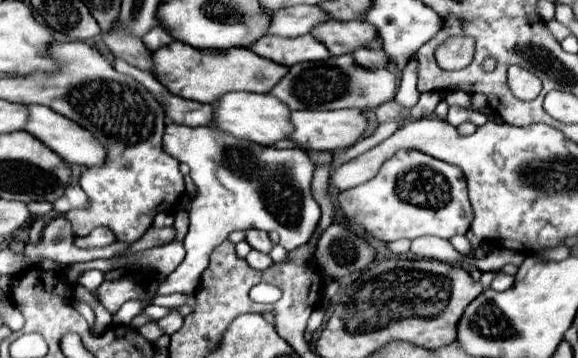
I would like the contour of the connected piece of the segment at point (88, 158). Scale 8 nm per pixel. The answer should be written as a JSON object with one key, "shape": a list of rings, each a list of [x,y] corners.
{"shape":[[[27,105],[27,111],[29,111],[29,119],[27,119],[25,131],[31,133],[35,139],[43,141],[43,145],[47,145],[59,157],[63,157],[63,161],[77,163],[83,167],[101,165],[105,161],[105,151],[101,143],[87,129],[75,125],[71,119],[55,113],[53,109],[47,109],[45,105]]]}

